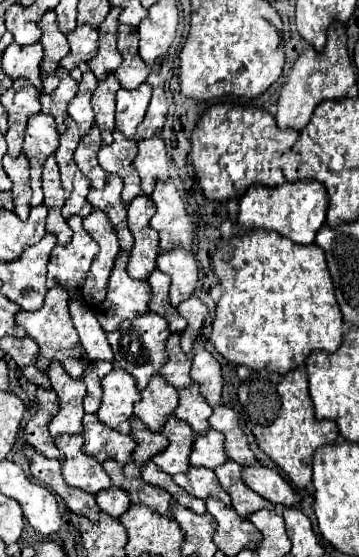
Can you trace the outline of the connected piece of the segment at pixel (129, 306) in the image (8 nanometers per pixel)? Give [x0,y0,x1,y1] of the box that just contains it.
[94,250,150,332]

